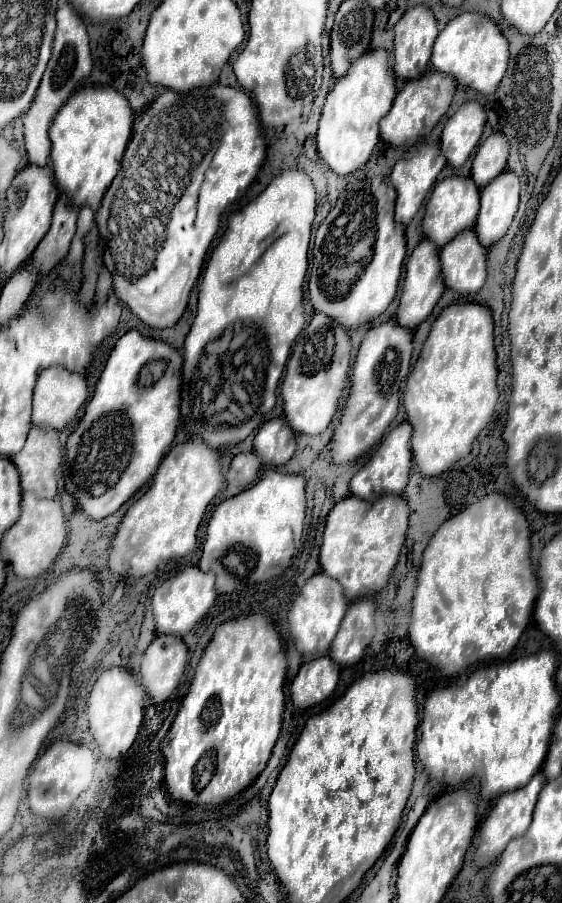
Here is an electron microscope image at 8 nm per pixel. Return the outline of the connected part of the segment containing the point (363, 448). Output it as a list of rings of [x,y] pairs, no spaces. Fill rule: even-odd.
[[[385,321],[371,327],[359,347],[355,365],[351,369],[351,389],[343,409],[343,417],[333,433],[331,459],[335,463],[349,463],[365,455],[385,433],[397,415],[399,391],[409,373],[413,355],[413,333],[397,321]]]

